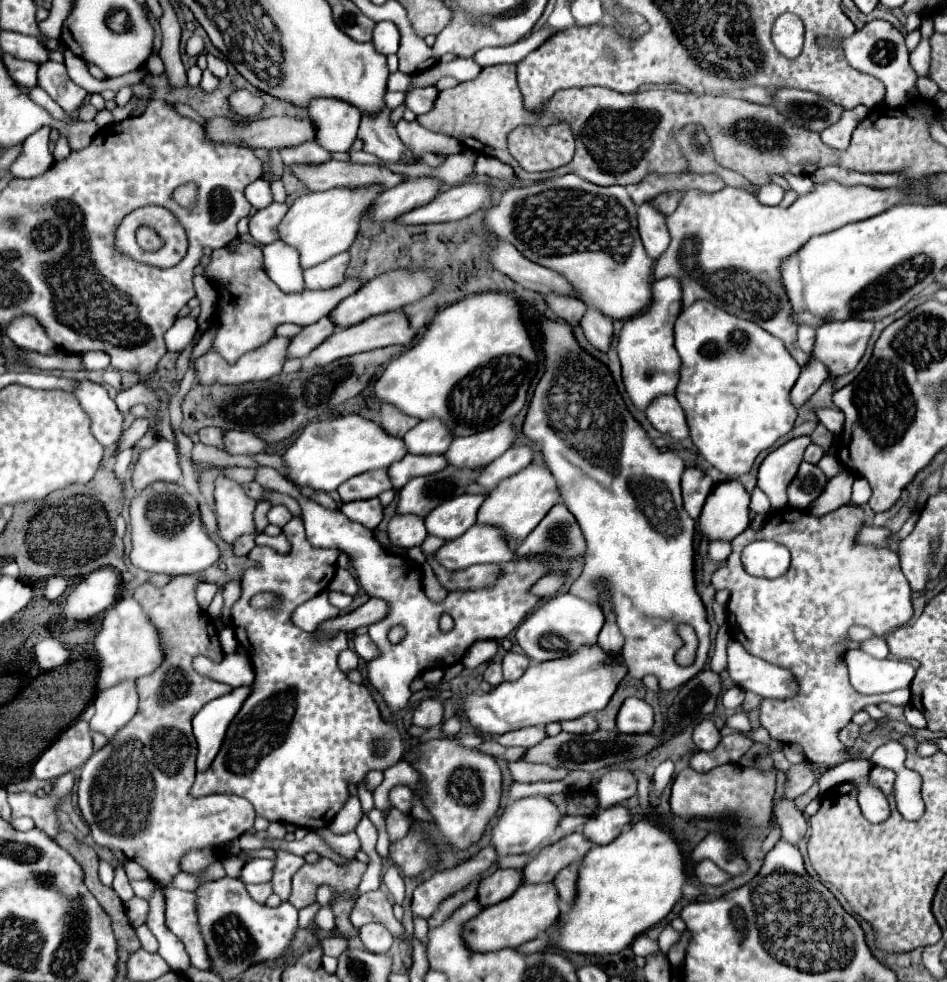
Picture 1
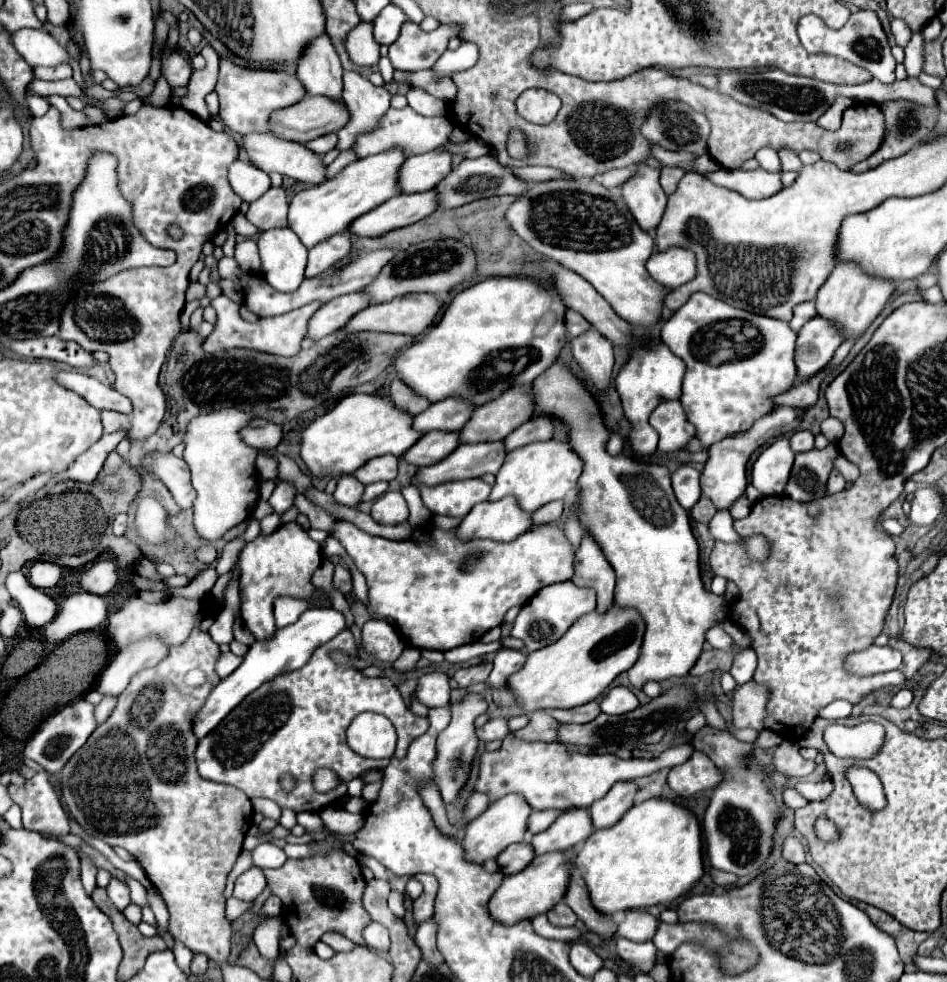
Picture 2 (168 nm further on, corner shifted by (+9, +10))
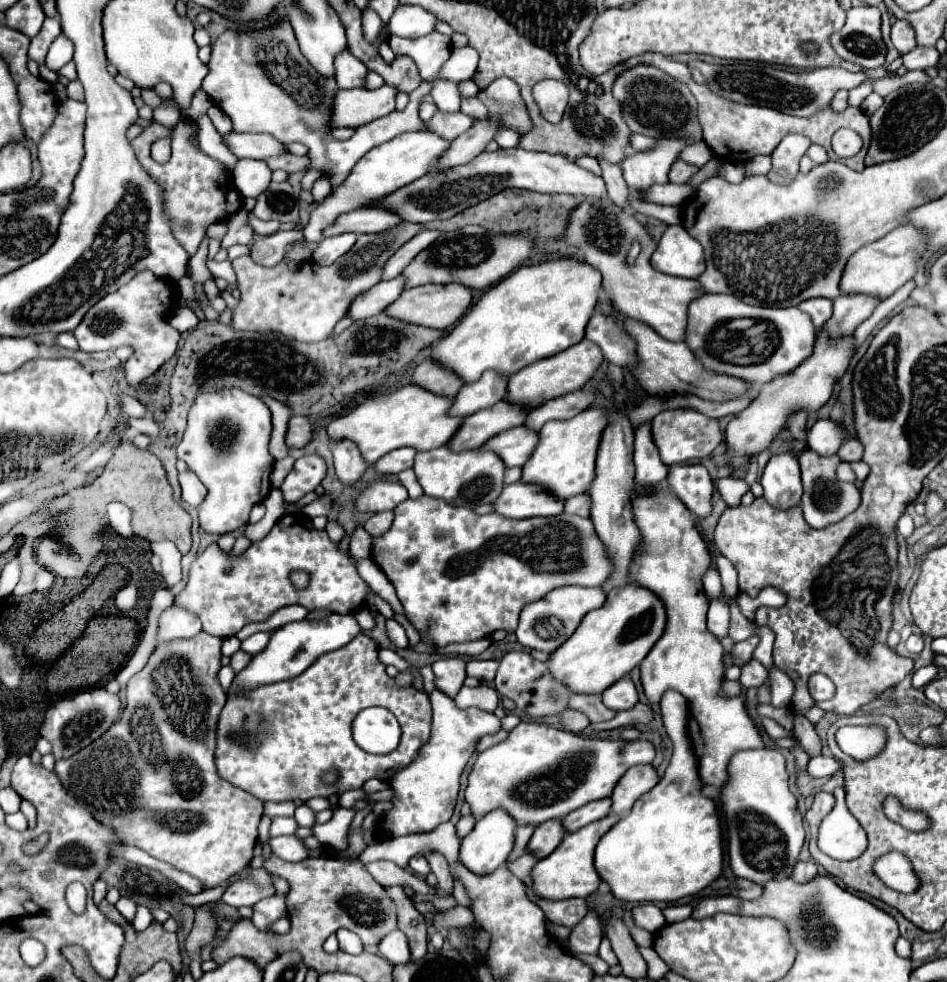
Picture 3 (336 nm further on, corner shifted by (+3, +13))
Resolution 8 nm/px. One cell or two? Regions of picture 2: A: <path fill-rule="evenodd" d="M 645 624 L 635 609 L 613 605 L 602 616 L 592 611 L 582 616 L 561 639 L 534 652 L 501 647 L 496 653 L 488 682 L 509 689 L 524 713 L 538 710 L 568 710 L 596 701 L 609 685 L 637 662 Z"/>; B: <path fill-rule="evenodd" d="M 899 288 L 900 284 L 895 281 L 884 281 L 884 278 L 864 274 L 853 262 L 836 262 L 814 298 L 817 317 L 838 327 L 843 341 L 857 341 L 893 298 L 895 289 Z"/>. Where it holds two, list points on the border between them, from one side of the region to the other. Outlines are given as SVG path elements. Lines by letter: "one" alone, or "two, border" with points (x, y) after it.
A: two, border (527, 652), (523, 664), (507, 678), (505, 687)
B: one

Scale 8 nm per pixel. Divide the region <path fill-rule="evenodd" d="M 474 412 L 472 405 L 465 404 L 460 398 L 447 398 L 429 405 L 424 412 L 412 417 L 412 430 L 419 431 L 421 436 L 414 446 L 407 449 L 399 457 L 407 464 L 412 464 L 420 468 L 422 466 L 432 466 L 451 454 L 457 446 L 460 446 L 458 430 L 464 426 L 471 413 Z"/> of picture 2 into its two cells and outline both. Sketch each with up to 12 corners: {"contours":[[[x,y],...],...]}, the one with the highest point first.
{"contours":[[[460,398],[432,403],[412,430],[458,431],[473,412]],[[458,431],[421,435],[399,458],[432,466],[460,446]]]}

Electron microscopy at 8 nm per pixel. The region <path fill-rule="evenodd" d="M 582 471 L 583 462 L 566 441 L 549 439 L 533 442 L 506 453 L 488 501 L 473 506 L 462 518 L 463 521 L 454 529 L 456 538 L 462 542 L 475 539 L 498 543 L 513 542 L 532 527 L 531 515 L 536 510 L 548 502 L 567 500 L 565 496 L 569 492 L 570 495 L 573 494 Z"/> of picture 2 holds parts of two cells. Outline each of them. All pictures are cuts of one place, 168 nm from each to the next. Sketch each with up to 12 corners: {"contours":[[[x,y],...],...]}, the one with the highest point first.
{"contours":[[[566,441],[506,453],[488,501],[532,515],[573,494],[583,462]],[[514,497],[480,502],[454,529],[462,542],[513,542],[532,527]]]}

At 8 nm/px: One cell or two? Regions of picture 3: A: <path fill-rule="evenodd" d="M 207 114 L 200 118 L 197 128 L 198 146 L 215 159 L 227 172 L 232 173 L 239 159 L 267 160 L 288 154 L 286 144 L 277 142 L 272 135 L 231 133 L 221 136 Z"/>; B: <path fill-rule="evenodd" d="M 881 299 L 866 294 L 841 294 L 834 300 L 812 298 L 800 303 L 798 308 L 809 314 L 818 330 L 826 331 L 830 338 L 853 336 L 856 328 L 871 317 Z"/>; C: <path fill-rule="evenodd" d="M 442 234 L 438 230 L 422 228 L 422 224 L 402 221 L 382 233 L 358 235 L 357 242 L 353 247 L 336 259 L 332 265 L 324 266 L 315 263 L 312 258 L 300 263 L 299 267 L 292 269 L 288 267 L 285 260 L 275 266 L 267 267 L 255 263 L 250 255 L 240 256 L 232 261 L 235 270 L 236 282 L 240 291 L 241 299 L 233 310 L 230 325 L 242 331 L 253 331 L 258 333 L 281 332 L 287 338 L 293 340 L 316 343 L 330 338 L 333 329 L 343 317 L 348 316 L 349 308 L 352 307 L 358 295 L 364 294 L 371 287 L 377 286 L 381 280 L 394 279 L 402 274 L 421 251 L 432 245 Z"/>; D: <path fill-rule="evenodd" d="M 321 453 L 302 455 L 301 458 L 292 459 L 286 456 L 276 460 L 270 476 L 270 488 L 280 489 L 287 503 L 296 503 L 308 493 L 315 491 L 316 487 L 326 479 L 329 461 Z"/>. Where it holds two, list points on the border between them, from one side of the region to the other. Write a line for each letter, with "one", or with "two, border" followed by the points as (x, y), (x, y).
A: two, border (222, 136), (222, 142), (239, 158)
B: two, border (833, 300), (832, 315), (820, 329)
C: two, border (422, 229), (387, 260), (383, 265), (382, 279)
D: two, border (295, 460), (280, 484), (280, 488)

